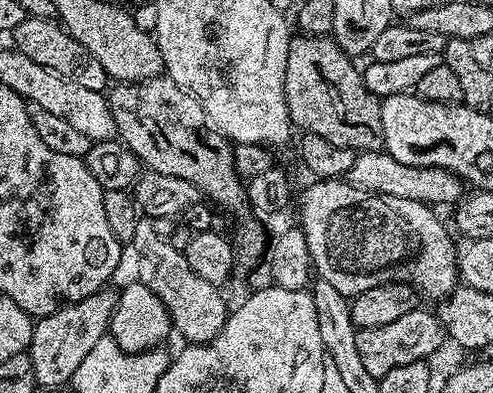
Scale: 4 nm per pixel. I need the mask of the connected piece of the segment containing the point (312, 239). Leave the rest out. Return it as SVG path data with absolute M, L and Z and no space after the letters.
M314 179L309 183L311 185L302 193L300 228L307 237L308 251L317 276L327 280L343 296L353 299L372 287L405 278L405 261L410 261L409 284L413 285L423 298L445 299L459 288L459 250L457 248L454 250L454 241L450 238L445 223L434 214L437 212L431 206L419 201L382 197L379 193L369 193L345 179L333 181Z

